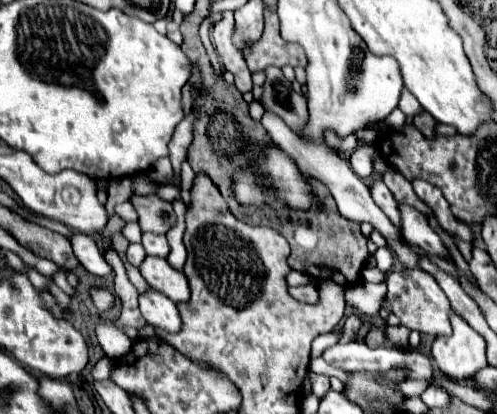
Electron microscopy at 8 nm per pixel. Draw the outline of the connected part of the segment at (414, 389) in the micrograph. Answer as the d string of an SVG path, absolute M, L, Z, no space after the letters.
M408 379L408 381L404 381L400 385L392 385L392 387L400 389L404 393L404 397L414 397L414 395L420 395L428 387L428 383L430 383L430 379L422 379L422 381L420 379Z

